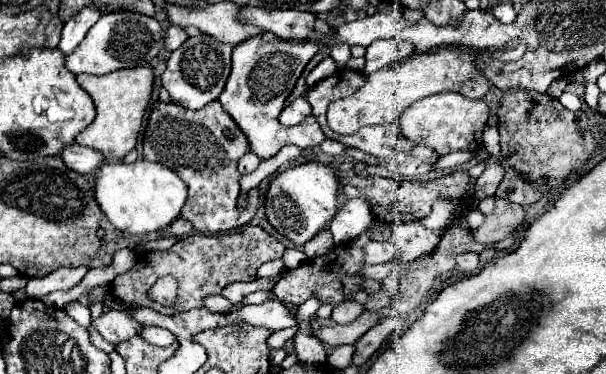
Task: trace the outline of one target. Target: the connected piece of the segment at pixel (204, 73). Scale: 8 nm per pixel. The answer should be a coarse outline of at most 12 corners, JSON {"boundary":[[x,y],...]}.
{"boundary":[[208,35],[172,51],[162,87],[186,109],[216,101],[232,47]]}

